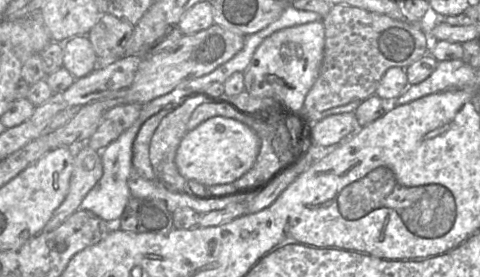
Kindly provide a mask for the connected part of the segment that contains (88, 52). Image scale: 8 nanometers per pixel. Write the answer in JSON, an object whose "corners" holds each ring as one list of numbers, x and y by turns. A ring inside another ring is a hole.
{"corners":[[87,35,70,38,63,44,63,48,63,67,76,79,92,73,99,65,99,58]]}

